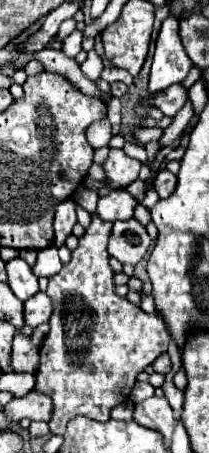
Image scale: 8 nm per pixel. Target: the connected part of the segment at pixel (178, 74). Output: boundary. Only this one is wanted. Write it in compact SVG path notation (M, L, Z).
M168 17L162 23L162 29L156 39L156 51L150 71L148 97L154 97L168 89L174 83L182 83L192 69L192 61L188 59L180 35L178 35L178 19Z

